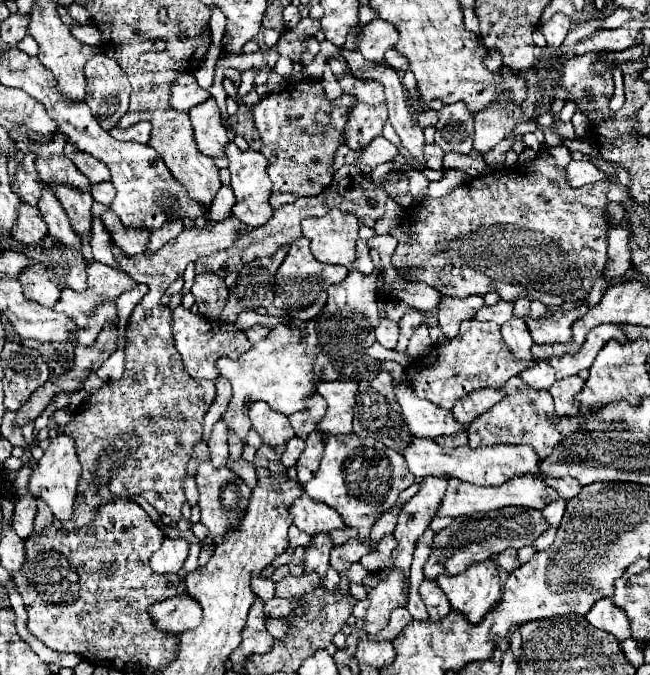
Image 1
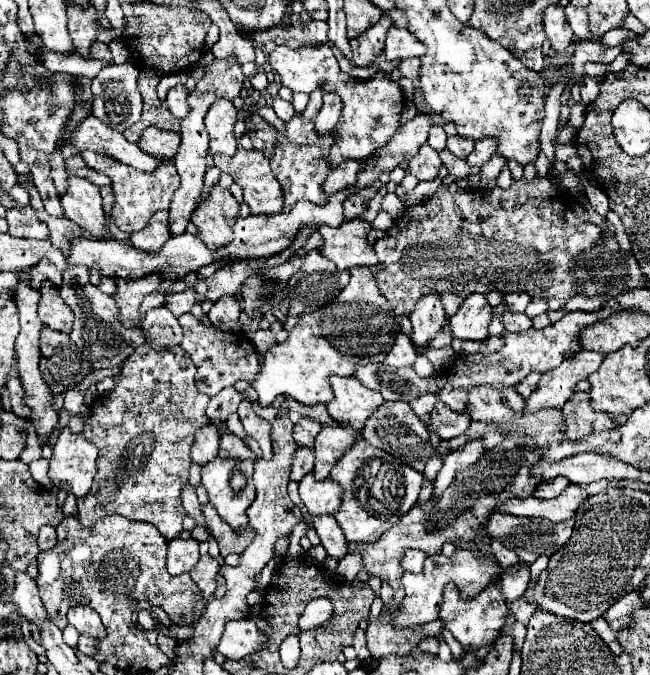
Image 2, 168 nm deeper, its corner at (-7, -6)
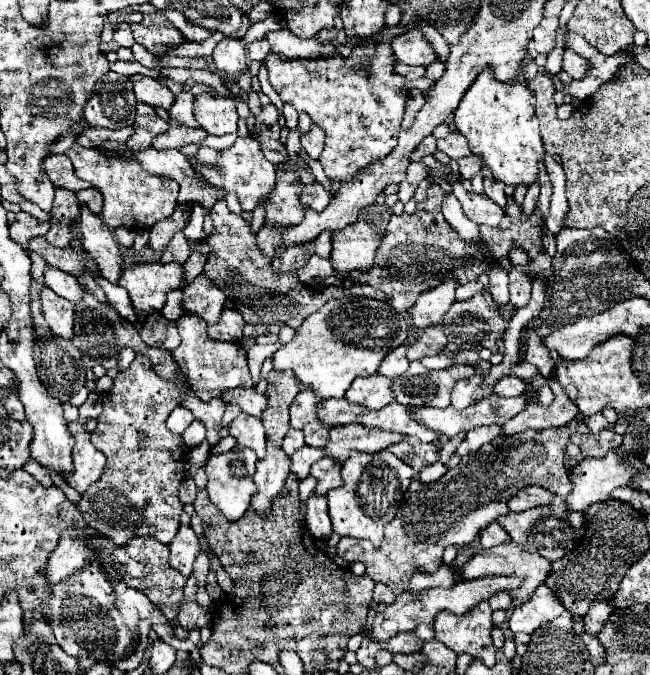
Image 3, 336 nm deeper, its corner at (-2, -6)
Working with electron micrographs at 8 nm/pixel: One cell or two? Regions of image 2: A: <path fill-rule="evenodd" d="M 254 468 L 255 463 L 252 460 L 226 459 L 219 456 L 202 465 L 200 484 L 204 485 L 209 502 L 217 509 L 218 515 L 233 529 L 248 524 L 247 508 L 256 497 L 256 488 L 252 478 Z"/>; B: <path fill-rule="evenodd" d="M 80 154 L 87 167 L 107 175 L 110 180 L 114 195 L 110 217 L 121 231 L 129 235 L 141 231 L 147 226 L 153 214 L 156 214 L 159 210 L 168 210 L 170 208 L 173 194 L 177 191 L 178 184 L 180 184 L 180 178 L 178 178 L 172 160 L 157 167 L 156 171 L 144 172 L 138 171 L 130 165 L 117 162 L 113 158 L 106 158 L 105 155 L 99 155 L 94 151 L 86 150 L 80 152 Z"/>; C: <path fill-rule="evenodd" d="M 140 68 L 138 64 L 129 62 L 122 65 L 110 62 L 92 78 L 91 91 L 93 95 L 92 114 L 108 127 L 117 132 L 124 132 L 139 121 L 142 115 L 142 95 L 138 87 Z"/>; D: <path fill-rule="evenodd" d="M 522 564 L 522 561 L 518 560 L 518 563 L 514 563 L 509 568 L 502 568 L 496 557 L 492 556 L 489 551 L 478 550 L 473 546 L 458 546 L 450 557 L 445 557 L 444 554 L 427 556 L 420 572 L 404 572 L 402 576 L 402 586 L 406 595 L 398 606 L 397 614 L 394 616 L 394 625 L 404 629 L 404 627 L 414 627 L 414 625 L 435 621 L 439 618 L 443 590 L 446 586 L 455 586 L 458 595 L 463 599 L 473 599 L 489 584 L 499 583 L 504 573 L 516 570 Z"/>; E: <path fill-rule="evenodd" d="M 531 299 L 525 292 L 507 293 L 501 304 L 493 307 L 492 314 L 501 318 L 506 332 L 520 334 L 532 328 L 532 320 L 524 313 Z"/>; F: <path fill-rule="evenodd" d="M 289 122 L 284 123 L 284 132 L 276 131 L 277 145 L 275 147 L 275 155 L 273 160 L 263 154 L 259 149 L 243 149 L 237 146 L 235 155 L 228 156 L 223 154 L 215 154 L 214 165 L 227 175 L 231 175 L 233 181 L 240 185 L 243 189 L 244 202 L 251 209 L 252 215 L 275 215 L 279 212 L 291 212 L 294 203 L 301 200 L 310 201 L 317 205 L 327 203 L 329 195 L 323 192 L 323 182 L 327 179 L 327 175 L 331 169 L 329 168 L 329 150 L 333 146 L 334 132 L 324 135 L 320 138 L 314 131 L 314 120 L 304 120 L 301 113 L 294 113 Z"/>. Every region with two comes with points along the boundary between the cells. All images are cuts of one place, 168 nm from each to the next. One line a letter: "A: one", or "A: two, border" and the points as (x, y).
A: one
B: one
C: one
D: one
E: two, border (505, 298), (506, 306), (510, 310), (523, 312)
F: two, border (270, 160), (270, 168), (280, 185), (283, 195), (282, 211)

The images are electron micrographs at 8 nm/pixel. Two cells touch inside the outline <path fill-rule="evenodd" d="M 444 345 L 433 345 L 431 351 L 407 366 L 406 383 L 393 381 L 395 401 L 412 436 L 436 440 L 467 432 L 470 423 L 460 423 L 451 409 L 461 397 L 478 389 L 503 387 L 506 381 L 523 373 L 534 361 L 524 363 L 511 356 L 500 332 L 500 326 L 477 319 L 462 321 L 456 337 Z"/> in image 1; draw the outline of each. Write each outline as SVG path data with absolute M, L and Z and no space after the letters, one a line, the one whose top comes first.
M477 319L462 321L456 337L444 345L433 345L431 351L407 366L408 384L417 396L430 400L442 409L451 410L461 397L478 389L503 387L506 381L523 373L534 361L524 363L511 356L500 332L500 326Z
M393 381L395 401L412 436L436 440L467 432L470 423L460 423L451 410L442 409L417 396L411 385Z

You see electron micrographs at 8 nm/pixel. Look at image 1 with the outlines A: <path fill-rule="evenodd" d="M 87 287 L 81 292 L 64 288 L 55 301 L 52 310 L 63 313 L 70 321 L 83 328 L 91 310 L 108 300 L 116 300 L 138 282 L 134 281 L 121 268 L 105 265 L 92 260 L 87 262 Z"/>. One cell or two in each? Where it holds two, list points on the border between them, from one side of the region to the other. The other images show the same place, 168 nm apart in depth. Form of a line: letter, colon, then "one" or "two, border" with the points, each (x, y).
A: one

